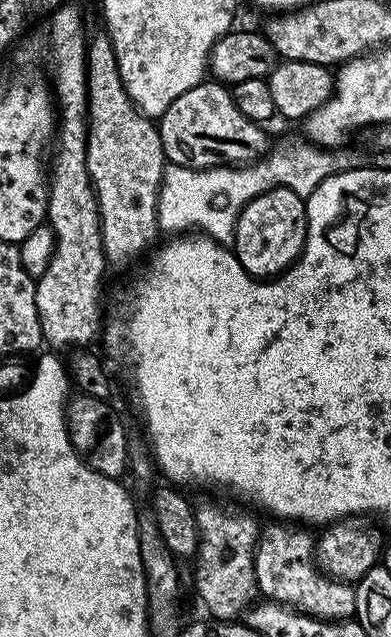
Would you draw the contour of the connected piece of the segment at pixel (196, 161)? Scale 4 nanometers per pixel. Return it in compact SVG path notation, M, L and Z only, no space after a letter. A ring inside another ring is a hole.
M205 80L170 103L158 119L163 153L169 164L191 169L249 164L259 160L270 147L263 126L238 111L231 90L221 82Z

